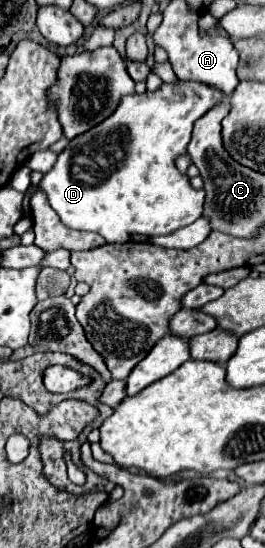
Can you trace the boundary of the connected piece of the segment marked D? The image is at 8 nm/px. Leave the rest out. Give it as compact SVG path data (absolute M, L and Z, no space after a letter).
M177 79L177 83L163 83L157 91L125 95L113 115L109 115L91 131L71 139L69 145L59 153L55 167L43 175L39 185L31 185L29 191L43 191L49 199L49 205L57 211L67 227L95 231L103 235L107 243L127 243L135 233L147 237L167 235L179 227L185 227L201 217L205 191L195 191L189 185L189 177L177 171L175 159L187 153L193 123L223 99L225 95L211 85L181 79Z

